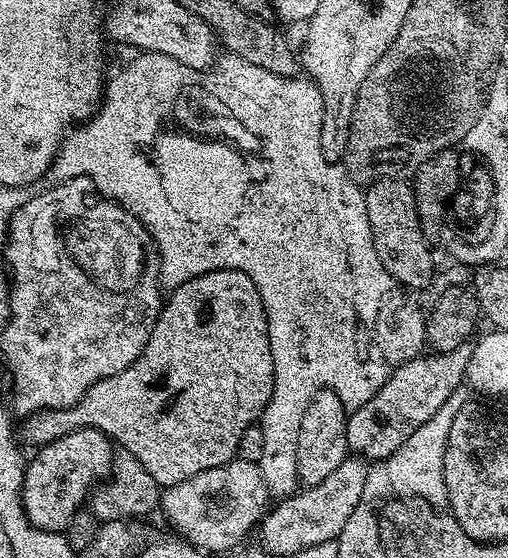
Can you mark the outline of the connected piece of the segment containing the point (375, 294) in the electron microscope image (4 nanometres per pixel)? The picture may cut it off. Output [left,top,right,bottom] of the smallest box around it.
[51,51,391,499]

